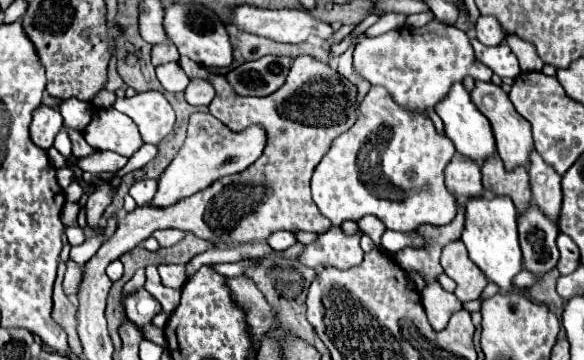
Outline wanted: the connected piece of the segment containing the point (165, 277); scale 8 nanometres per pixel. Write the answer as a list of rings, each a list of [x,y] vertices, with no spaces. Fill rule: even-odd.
[[[160,265],[158,273],[162,277],[164,287],[182,289],[182,285],[186,281],[186,267],[180,267],[180,265]]]

